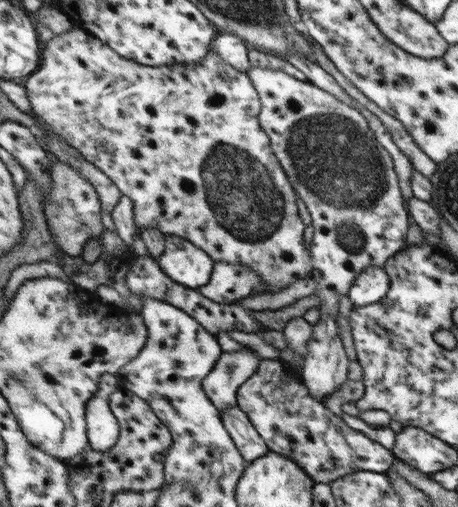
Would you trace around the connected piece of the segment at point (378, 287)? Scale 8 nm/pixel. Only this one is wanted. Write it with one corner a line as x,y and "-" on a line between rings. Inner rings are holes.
367,267
352,284
348,298
355,307
379,303
389,291
389,275
384,267

